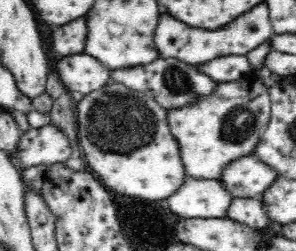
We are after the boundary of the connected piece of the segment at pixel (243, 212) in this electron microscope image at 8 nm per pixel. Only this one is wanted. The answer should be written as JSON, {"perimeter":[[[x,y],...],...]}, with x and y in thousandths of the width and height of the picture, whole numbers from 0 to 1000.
{"perimeter":[[[791,785],[767,865],[858,912],[895,908],[916,880],[895,809],[872,785]]]}

